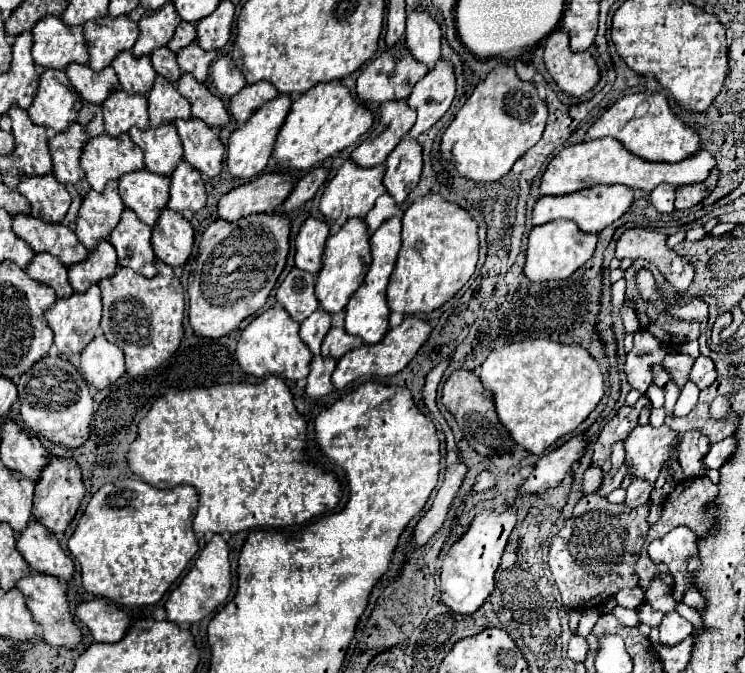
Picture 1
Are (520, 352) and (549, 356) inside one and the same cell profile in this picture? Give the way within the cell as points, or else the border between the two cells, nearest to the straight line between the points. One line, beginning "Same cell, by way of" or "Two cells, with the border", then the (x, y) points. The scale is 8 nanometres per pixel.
Same cell, by way of (537, 350)

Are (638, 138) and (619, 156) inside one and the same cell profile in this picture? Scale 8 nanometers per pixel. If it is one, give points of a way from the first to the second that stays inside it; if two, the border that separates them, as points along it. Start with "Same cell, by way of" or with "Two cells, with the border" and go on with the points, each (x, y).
Two cells, with the border (585, 141), (612, 137), (618, 140), (634, 156), (639, 156), (652, 162), (676, 163), (690, 157)

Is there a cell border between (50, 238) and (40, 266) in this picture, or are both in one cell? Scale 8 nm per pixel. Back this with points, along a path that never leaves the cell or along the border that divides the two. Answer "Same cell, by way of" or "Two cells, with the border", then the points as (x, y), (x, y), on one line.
Two cells, with the border (35, 253), (51, 254), (53, 257), (59, 258), (60, 262), (62, 262), (62, 264), (64, 264), (64, 266), (67, 267)

